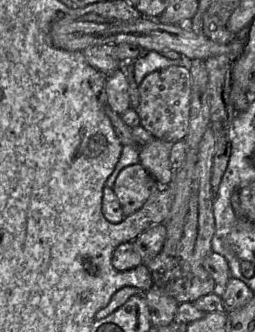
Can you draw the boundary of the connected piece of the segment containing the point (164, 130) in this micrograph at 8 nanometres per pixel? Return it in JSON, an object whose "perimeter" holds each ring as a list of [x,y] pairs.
{"perimeter":[[[171,65],[145,76],[138,86],[140,102],[137,112],[142,125],[155,138],[169,143],[184,140],[189,129],[191,75],[183,66]]]}

